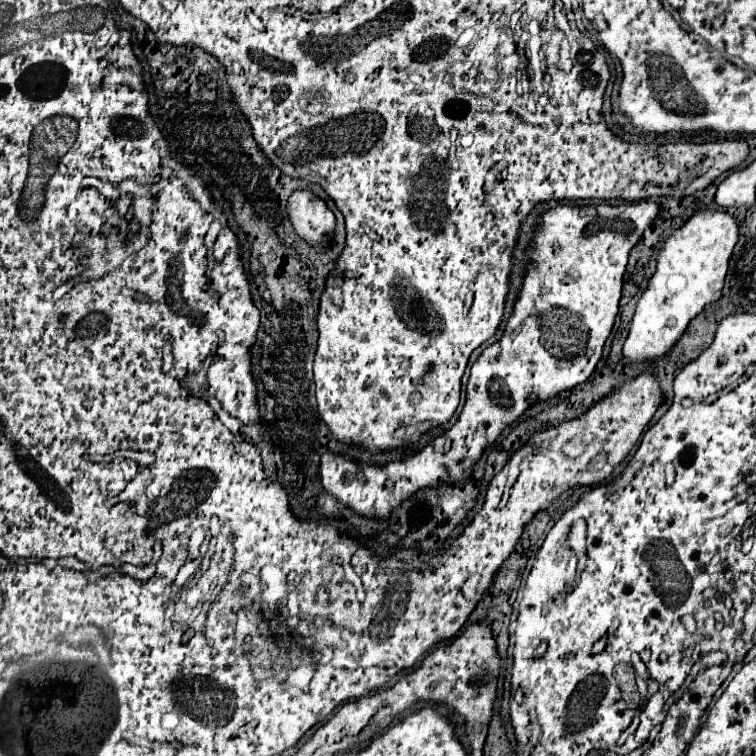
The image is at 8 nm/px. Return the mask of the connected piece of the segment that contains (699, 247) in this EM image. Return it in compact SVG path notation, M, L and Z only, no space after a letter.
M727 211L695 213L681 229L665 239L657 257L657 271L637 303L631 329L623 345L623 357L629 363L657 361L669 355L691 319L721 297L729 257L737 239L739 227Z

